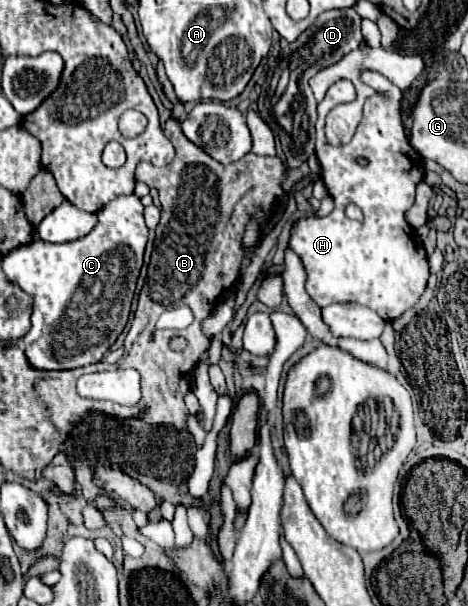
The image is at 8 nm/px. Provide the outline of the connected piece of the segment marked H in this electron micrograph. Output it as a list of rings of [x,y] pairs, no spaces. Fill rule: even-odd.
[[[362,72],[360,80],[368,86],[372,86],[378,94],[374,98],[368,98],[364,104],[364,116],[358,124],[356,136],[350,140],[350,146],[330,146],[324,136],[324,118],[326,114],[342,102],[352,102],[356,100],[356,90],[350,80],[338,80],[334,82],[326,98],[318,104],[318,122],[316,122],[316,156],[322,164],[322,180],[324,182],[334,182],[330,184],[330,196],[334,198],[336,206],[328,216],[322,218],[300,218],[292,226],[288,248],[292,248],[306,270],[306,290],[310,298],[320,306],[330,306],[334,302],[358,302],[362,306],[368,306],[376,310],[386,322],[398,318],[404,314],[408,308],[416,304],[420,294],[426,288],[428,282],[428,264],[426,264],[426,252],[422,247],[420,238],[414,234],[414,228],[404,220],[404,212],[414,204],[414,188],[424,176],[422,168],[422,158],[414,152],[414,148],[408,144],[408,138],[404,134],[404,124],[400,116],[400,98],[402,92],[396,88],[388,78],[384,78],[378,72]],[[348,204],[356,204],[364,220],[350,220],[344,212]]]

